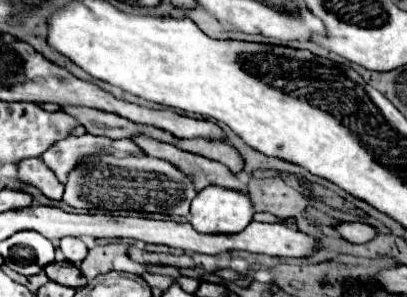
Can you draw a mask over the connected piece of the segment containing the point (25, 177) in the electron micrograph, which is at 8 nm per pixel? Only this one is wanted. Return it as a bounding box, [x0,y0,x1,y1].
[17,158,63,200]

